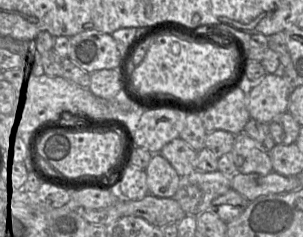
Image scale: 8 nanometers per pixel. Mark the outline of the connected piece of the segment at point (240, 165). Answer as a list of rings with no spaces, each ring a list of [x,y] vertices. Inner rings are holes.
[[[245,133],[236,135],[230,157],[241,174],[273,172],[269,151]]]

